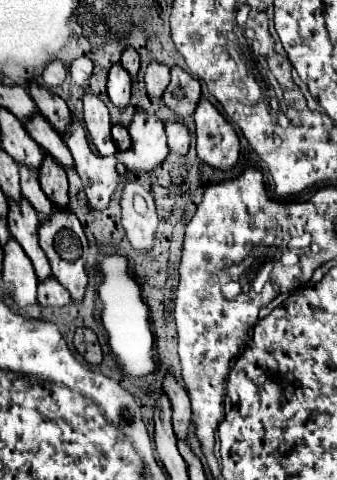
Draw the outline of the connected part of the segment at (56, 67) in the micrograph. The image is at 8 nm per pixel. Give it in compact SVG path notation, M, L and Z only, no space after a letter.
M53 60L53 62L49 62L47 66L45 66L45 70L43 70L43 86L45 88L53 88L53 86L61 86L63 82L65 82L65 76L67 76L67 68L65 68L65 64L61 62L61 60Z

